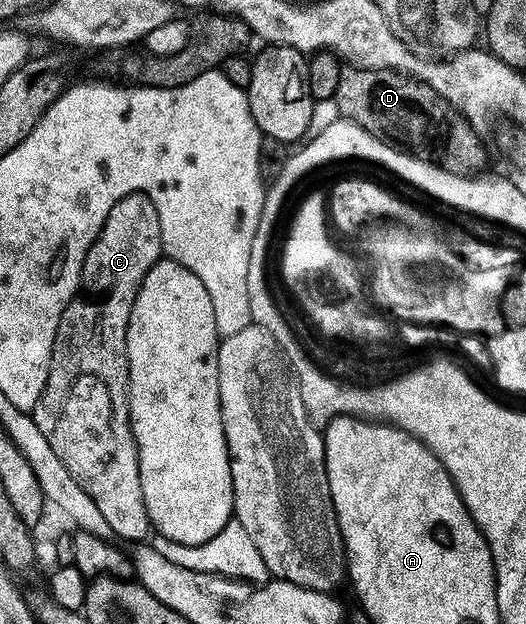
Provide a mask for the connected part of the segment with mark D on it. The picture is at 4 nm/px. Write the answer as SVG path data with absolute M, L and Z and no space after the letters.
M344 65L340 68L335 99L340 118L358 124L383 143L411 153L417 159L427 159L454 175L475 176L484 163L484 147L476 128L415 75Z

